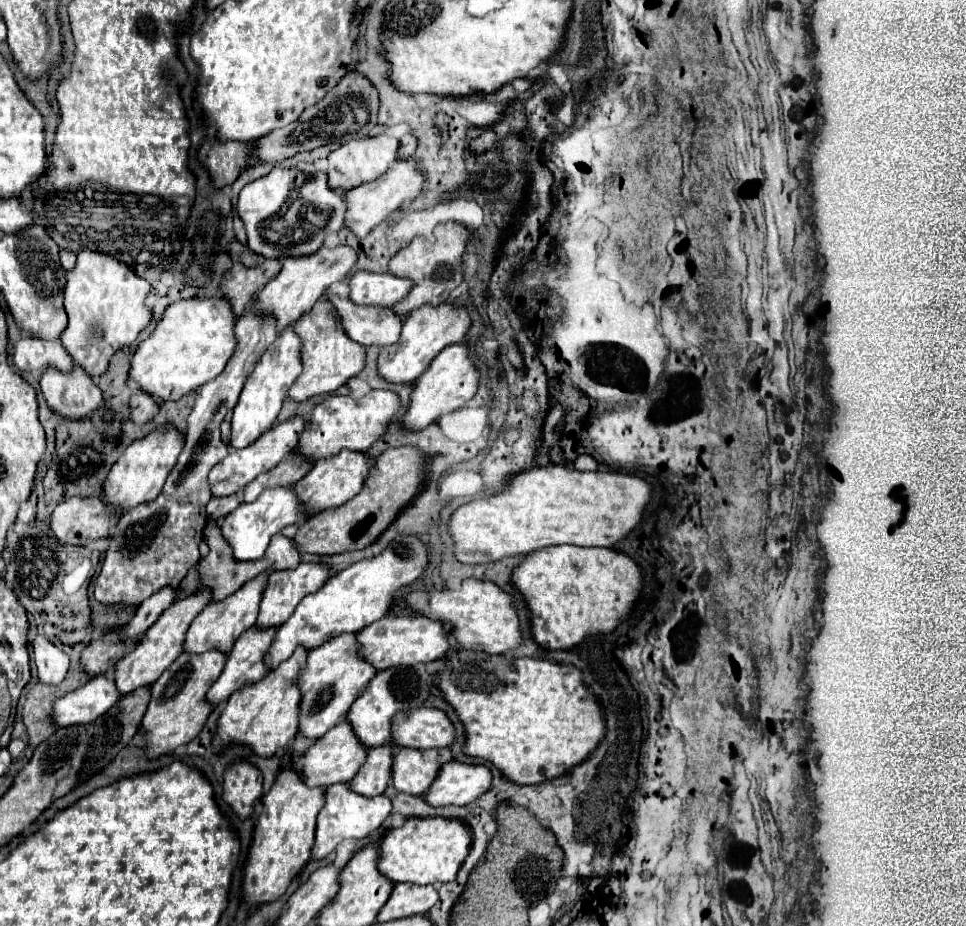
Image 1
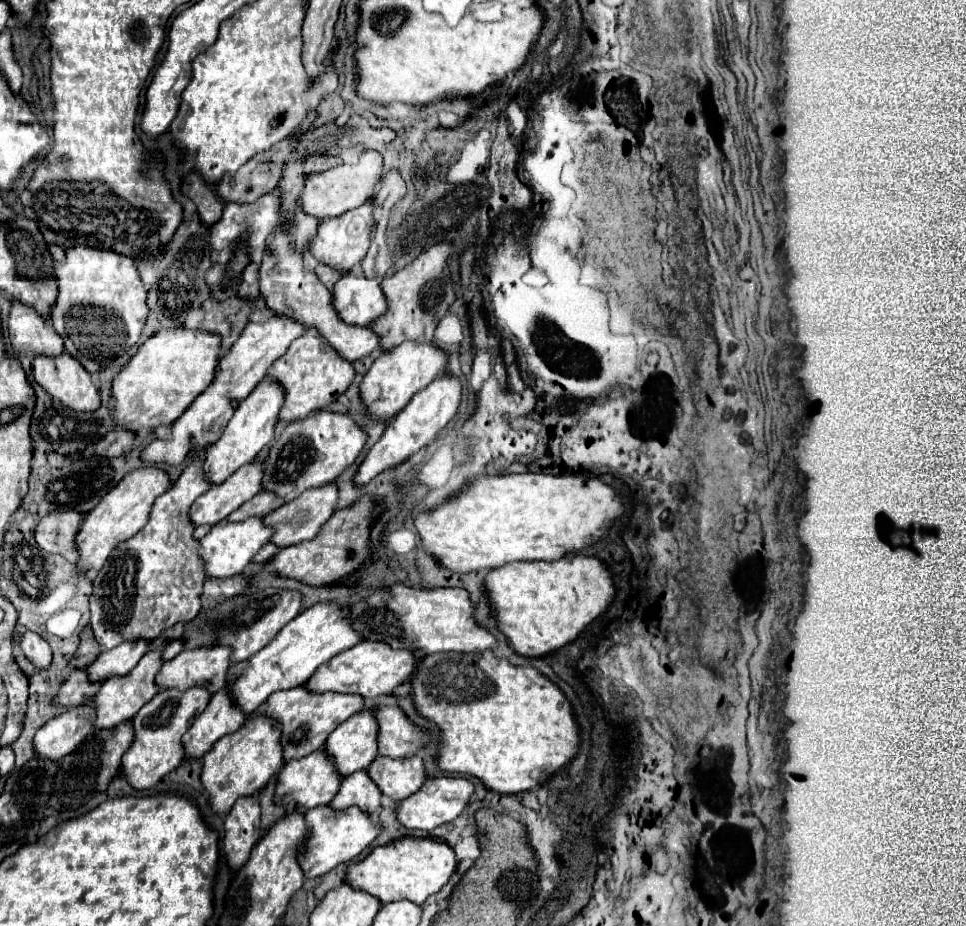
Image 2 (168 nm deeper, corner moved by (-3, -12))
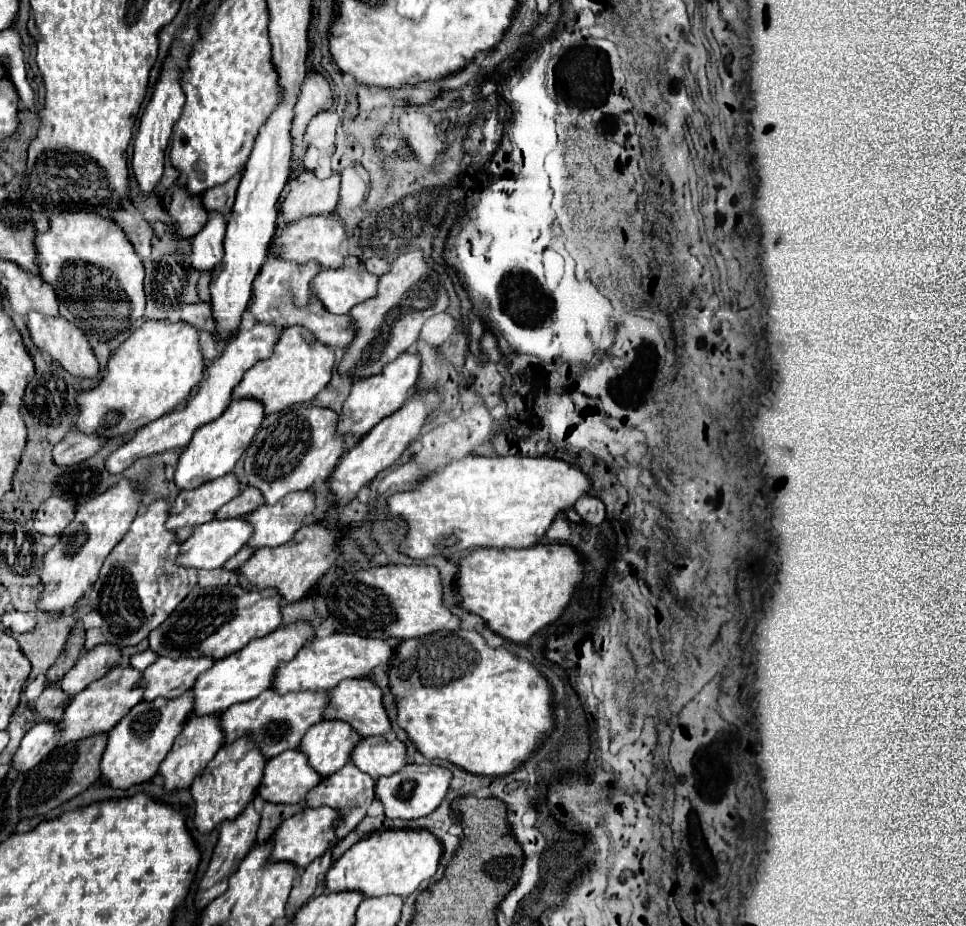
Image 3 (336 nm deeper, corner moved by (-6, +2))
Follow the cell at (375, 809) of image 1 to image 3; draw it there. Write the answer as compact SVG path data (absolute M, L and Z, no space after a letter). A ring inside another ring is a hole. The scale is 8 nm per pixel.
M304 808L304 812L284 820L272 836L272 852L270 862L292 862L294 866L306 868L314 858L322 856L330 844L334 842L334 828L338 822L338 814L332 808Z

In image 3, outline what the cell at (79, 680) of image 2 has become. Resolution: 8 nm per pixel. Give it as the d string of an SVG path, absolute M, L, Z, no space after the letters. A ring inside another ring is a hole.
M50 684L48 688L44 688L44 692L32 700L32 702L26 702L26 706L32 710L32 712L38 712L40 720L46 720L46 722L58 722L62 718L62 712L64 708L68 706L68 694L64 694L58 684Z

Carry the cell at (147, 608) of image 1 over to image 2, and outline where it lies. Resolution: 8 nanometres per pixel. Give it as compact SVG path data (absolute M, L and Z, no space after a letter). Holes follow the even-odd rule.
M137 638L133 642L123 642L111 650L103 650L99 658L87 668L89 678L95 680L107 680L111 676L125 676L129 674L137 662L145 656L151 642L145 638Z

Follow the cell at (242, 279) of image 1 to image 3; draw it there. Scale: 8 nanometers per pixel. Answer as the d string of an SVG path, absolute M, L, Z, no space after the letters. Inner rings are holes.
M202 302L202 304L190 304L190 306L182 306L180 310L180 320L186 324L192 324L196 330L206 330L206 332L214 332L214 318L212 318L212 308L210 304Z

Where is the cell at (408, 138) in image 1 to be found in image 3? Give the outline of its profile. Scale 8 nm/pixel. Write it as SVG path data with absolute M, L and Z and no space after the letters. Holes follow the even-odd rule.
M370 258L364 264L366 264L366 270L370 270L370 274L376 274L376 276L382 276L382 274L386 274L390 270L390 264L380 260L380 258Z

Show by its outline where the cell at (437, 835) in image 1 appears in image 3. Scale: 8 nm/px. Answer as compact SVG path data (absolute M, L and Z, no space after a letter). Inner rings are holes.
M384 830L374 832L352 848L348 848L340 860L336 860L324 878L324 894L328 892L360 892L370 898L384 894L408 896L420 882L434 876L438 860L442 856L440 842L426 830Z

